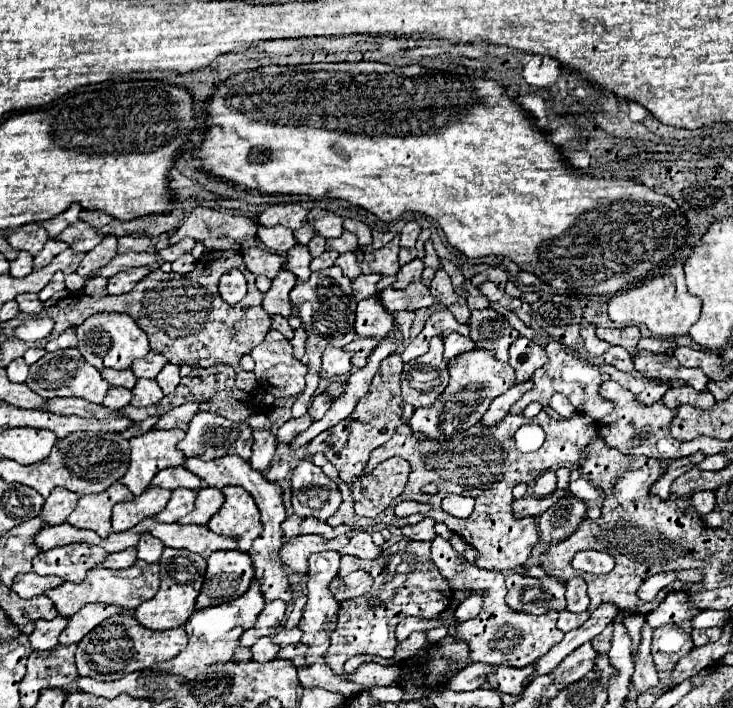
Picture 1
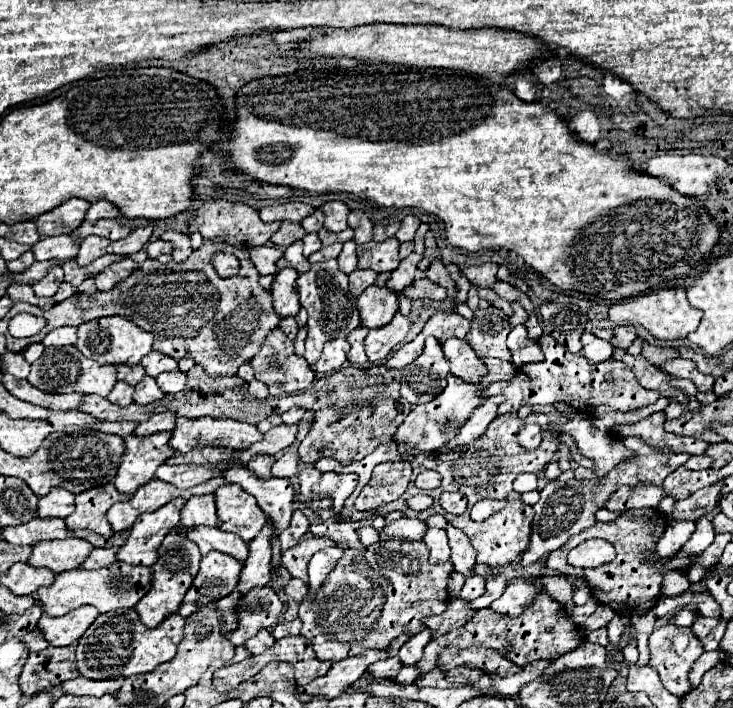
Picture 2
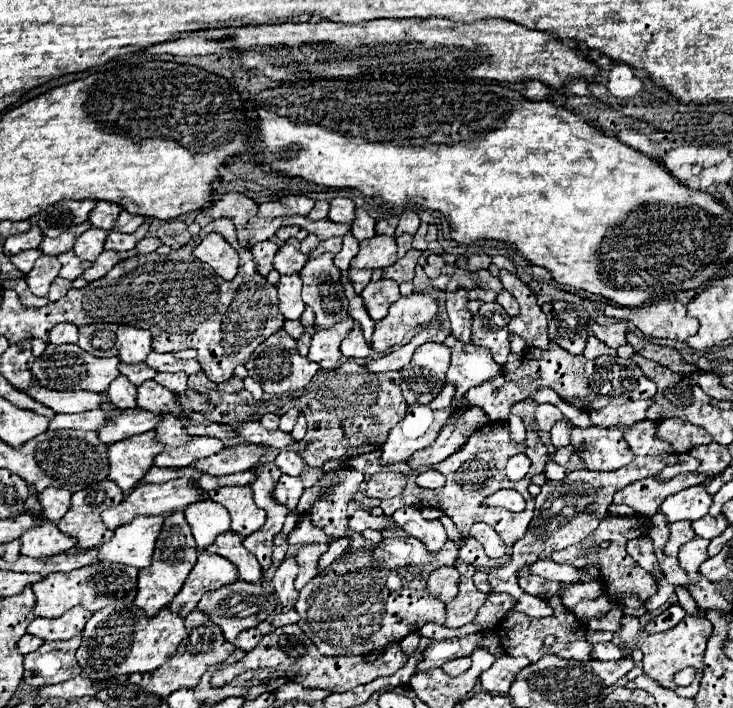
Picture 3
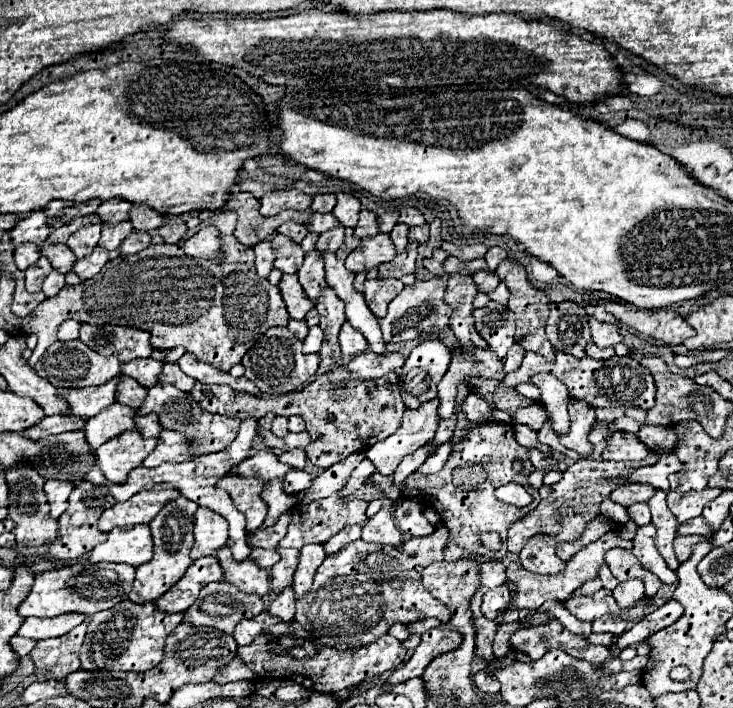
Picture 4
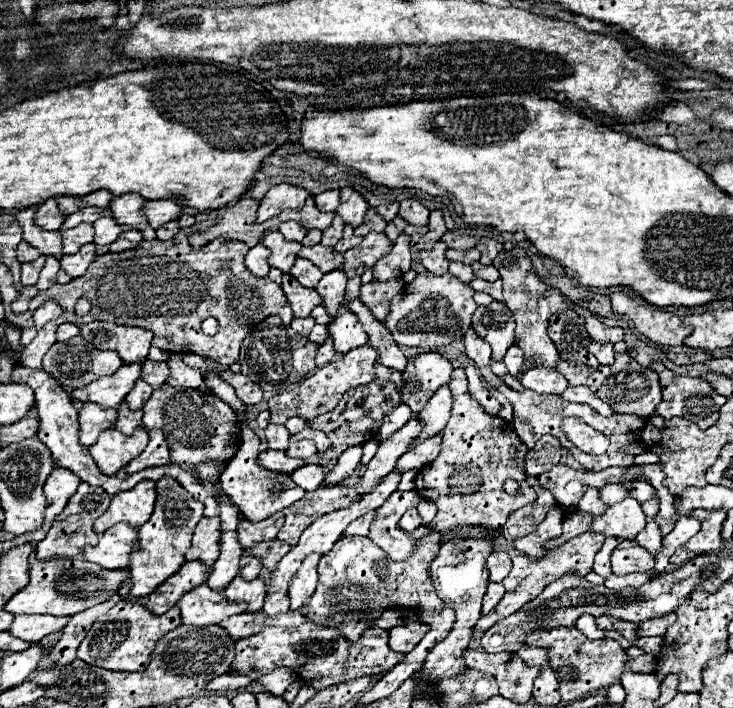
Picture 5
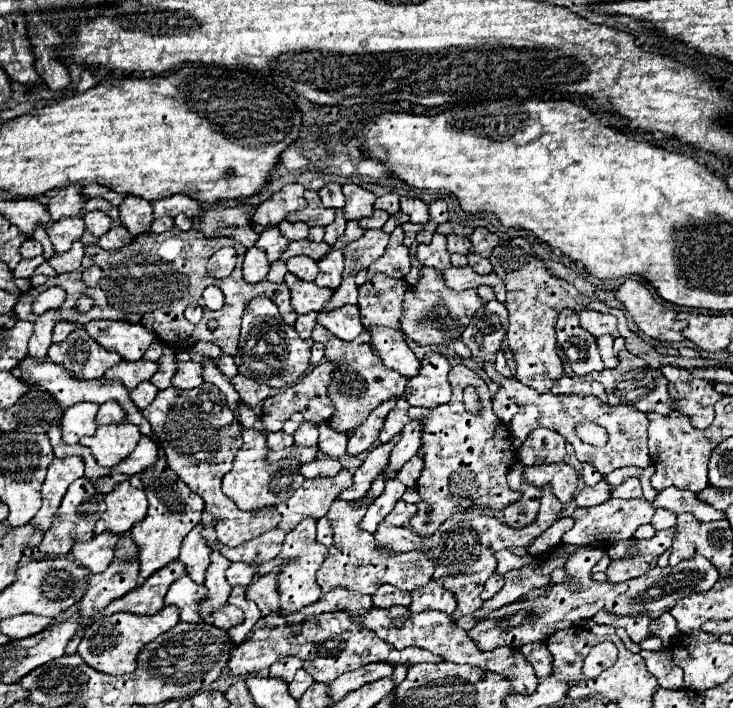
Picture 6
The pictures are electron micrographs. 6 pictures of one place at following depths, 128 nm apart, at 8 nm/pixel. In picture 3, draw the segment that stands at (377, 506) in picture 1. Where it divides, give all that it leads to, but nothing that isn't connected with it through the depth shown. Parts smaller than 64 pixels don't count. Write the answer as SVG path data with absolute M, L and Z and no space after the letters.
M382 470L378 474L374 474L368 480L366 486L366 496L374 496L374 498L394 498L398 496L406 486L404 474L402 472L390 472L390 470Z

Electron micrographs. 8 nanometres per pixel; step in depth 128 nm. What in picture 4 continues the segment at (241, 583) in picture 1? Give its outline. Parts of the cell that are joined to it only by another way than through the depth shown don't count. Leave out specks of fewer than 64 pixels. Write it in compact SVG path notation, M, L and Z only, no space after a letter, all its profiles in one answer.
M214 556L198 558L190 564L186 574L154 604L162 612L184 612L184 608L194 604L204 584L220 582L220 580L222 580L222 568Z

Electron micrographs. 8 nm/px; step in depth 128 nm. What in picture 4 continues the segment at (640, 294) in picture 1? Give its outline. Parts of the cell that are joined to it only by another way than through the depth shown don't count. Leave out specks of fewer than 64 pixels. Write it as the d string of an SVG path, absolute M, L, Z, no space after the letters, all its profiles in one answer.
M608 300L604 308L606 312L614 314L618 322L638 330L648 338L654 338L658 344L674 346L696 335L696 331L674 310L642 310L634 304L616 300Z

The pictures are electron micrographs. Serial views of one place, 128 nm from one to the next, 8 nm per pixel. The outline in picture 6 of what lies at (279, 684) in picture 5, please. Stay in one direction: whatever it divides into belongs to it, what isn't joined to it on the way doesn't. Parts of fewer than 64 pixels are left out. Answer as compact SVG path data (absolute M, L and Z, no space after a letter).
M286 656L282 660L272 665L272 668L269 669L269 676L280 676L284 678L287 683L292 682L296 672L303 668L304 662L296 656Z

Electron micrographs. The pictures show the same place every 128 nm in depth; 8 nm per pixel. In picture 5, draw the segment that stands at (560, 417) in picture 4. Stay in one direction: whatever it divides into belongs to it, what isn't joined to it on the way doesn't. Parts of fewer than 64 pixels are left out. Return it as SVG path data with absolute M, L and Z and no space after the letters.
M522 248L502 250L494 258L494 266L500 272L500 278L504 282L504 302L516 320L514 342L516 342L516 346L520 346L524 350L524 364L528 364L528 370L524 370L520 376L520 384L538 394L562 394L564 388L568 386L568 380L556 370L560 356L558 356L554 342L548 338L548 322L550 322L552 314L560 314L560 312L574 308L572 302L560 292L560 288L546 286L540 280L530 258L526 256L526 252Z

